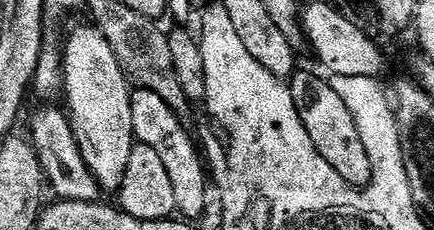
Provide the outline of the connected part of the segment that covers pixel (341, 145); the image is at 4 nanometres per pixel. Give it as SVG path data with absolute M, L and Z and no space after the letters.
M300 69L290 79L289 85L293 100L299 105L299 119L305 124L317 152L325 156L327 163L349 185L356 188L370 186L373 177L371 157L363 143L359 126L353 120L342 93L336 87L334 90L325 79L318 78L317 75L310 74L307 70L302 70Z

